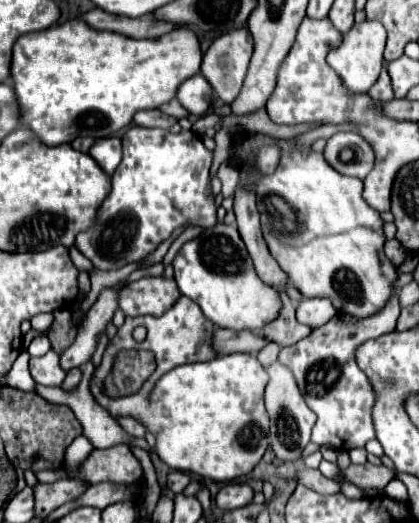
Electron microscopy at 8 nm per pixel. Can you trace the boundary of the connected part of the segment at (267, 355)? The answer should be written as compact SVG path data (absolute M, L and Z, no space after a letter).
M276 343L269 344L271 345L264 347L258 354L258 360L264 367L277 360L281 348L279 345L275 345Z

